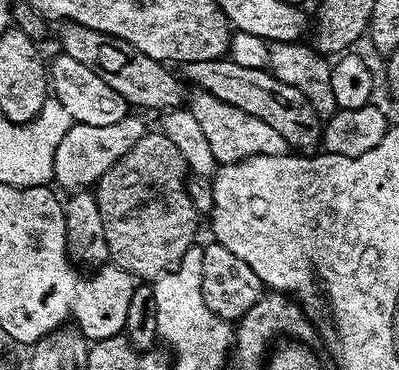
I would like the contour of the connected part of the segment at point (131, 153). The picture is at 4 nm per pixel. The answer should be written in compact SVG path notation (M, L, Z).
M147 133L142 135L140 141L136 141L136 145L132 145L132 149L128 149L128 153L124 153L124 157L117 159L117 161L99 177L96 184L96 198L98 208L102 214L104 237L110 250L109 262L113 264L113 266L120 268L121 271L127 271L129 275L135 276L142 281L153 280L155 277L178 266L178 262L184 257L186 250L189 249L189 247L195 246L196 239L194 239L194 234L198 231L198 220L200 220L199 211L194 207L187 191L187 180L188 172L186 170L186 163L180 157L180 149L176 149L176 145L172 145L172 141L168 141L168 137L164 137L160 133L154 133L154 135L153 133Z

